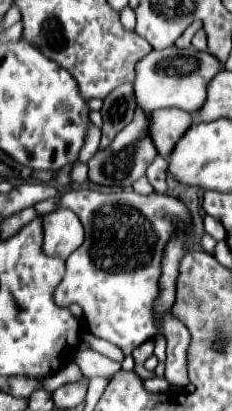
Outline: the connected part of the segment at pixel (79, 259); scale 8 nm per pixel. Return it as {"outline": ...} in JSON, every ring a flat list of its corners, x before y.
{"outline":[[70,190,62,194,60,198,62,208,70,208,78,214,82,226,84,226,84,244,66,260,66,276,58,284,54,292,56,304,68,308,73,302,80,304,86,316,88,330,104,338,118,348,122,348,124,354,130,354,142,340,154,338,156,334,162,334,166,338,166,361,164,377,170,384,186,388,190,384,188,378,188,348,190,348,190,332,184,326,182,320,178,320,172,310,166,310,164,314,156,316,154,302,160,296,160,272,162,272,162,256,168,246,168,242,178,234,188,234,188,228,192,224,190,210,186,204,174,196,168,194,136,194,134,190,124,190,116,194,102,194,92,190]]}

